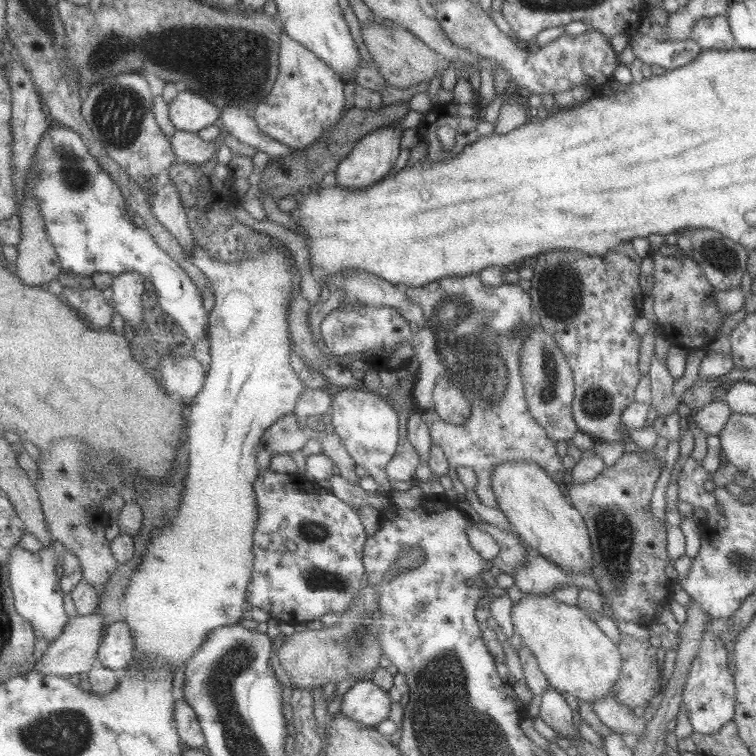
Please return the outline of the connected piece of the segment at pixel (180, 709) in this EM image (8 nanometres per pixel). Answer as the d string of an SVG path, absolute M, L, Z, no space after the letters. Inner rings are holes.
M180 696L175 704L176 721L179 735L187 747L202 749L206 746L206 737L195 709Z

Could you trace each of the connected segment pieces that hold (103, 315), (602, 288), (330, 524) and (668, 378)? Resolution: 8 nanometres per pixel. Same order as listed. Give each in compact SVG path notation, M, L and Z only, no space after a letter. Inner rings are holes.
M92 285L83 289L64 287L61 297L73 309L77 309L82 317L95 326L95 329L103 330L112 327L113 316L116 314L116 308L107 304L103 296L103 289Z
M549 250L547 254L535 256L532 266L528 295L539 314L537 318L543 330L552 336L572 370L572 419L577 430L588 434L592 442L597 444L620 442L629 432L622 425L620 416L623 409L636 400L634 390L642 376L638 367L642 337L633 331L633 320L641 316L641 305L646 297L637 283L641 277L639 266L620 250L607 252L605 256L585 256L575 250Z
M260 469L254 489L258 496L259 520L254 536L254 571L247 591L249 606L262 609L279 622L300 623L306 627L317 625L323 614L347 612L367 579L364 556L370 536L359 509L352 508L307 476L273 469ZM287 542L293 542L297 549L289 550Z
M656 356L650 360L647 376L650 378L650 406L657 410L658 416L667 416L677 413L677 406L680 402L673 396L674 378L668 373L666 365Z

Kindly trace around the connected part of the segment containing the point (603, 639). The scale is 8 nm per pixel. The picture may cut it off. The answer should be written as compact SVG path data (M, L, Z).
M524 593L517 602L512 604L510 619L512 632L520 636L521 646L527 647L535 657L537 666L545 676L549 687L559 693L573 696L576 701L585 701L588 704L593 704L595 700L611 694L611 688L619 676L623 661L617 651L617 645L595 625L595 618L591 618L583 609L563 604L551 595Z

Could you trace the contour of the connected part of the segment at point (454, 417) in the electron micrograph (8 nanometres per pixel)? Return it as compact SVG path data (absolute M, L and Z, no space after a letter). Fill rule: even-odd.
M445 375L437 380L433 388L433 402L437 414L448 423L464 423L470 415L470 404L464 397L464 391Z

